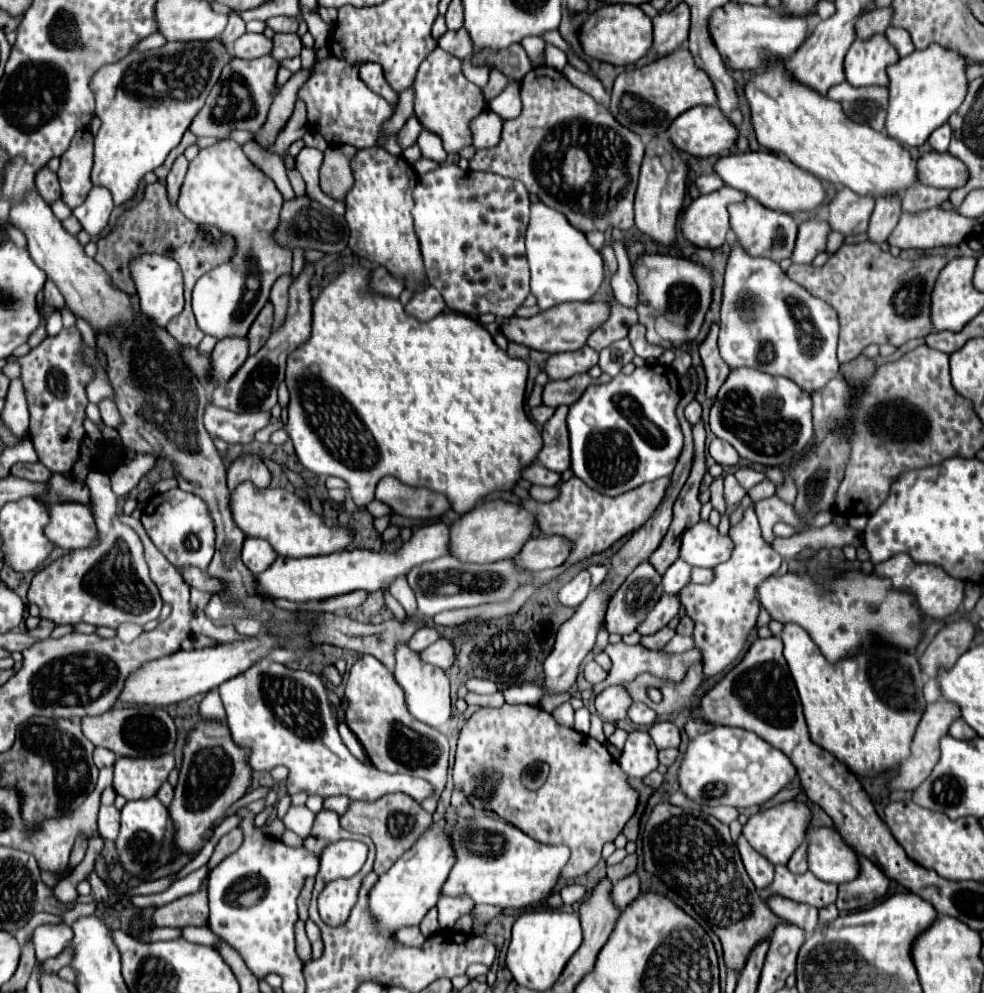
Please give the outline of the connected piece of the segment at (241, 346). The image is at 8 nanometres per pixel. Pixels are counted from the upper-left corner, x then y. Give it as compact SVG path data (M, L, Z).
M225 337L217 341L211 359L213 359L213 369L211 369L211 383L219 385L221 381L231 379L239 365L247 359L249 355L249 343L247 337Z

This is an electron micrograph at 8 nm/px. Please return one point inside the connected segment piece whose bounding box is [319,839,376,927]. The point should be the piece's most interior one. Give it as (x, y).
(338, 898)

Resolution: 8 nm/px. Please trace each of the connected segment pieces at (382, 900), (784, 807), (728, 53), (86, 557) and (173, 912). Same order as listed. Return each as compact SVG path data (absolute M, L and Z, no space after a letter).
M441 819L427 829L417 843L405 851L397 863L379 877L377 885L369 893L369 911L373 917L379 921L381 931L397 931L407 925L419 925L425 913L435 907L441 889L449 877L451 867L455 865L455 851L451 845L451 835L449 835L449 823L451 819Z
M785 801L785 803L777 803L775 807L753 813L749 817L749 821L743 825L743 835L751 843L751 847L755 847L773 865L777 865L777 863L787 863L791 859L793 851L805 841L809 823L811 823L811 809L807 803Z
M735 1L717 7L707 21L707 29L713 45L723 57L725 67L739 71L759 69L771 55L787 59L799 49L799 45L807 37L805 17L785 17L781 13L775 13L767 5L741 5Z
M91 467L87 487L93 499L95 523L99 525L99 543L89 549L71 551L37 571L29 587L29 601L39 605L41 617L55 625L75 625L81 621L93 627L105 625L111 629L127 621L145 625L159 617L161 597L149 577L141 539L131 527L119 523L117 495L111 491L109 473L105 469Z
M207 877L197 893L189 893L155 911L157 927L189 927L207 925Z

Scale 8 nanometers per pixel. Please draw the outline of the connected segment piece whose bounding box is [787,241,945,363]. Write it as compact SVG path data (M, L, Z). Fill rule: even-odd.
M861 241L845 243L819 269L793 263L787 269L787 275L795 283L811 291L815 297L831 303L831 307L837 309L841 321L839 361L847 363L871 343L889 343L901 347L911 339L927 337L933 331L929 319L929 295L943 267L945 257L941 255L929 255L909 261L881 251L875 241Z

